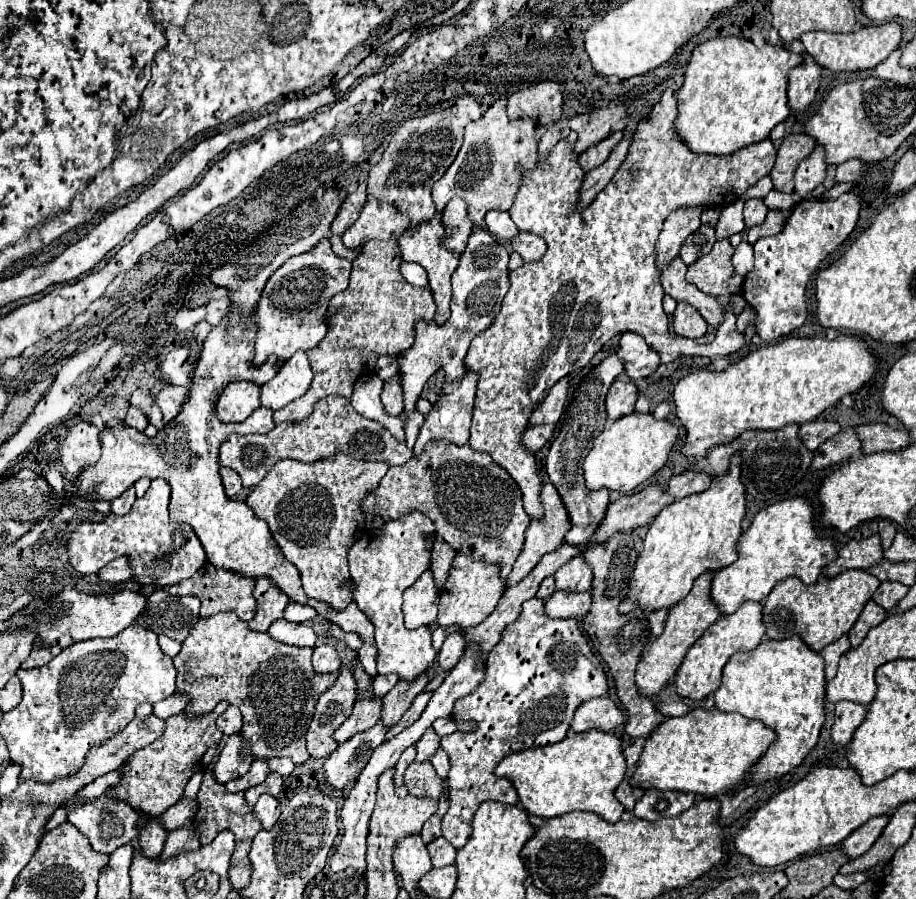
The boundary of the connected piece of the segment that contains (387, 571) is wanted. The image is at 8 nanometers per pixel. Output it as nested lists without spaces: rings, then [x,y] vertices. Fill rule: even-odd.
[[[407,513],[395,521],[385,523],[381,529],[365,533],[349,551],[351,577],[357,581],[355,603],[375,625],[375,645],[379,649],[377,671],[379,675],[397,673],[401,681],[415,681],[415,677],[427,673],[437,657],[431,645],[429,627],[415,631],[405,629],[401,613],[401,593],[413,585],[419,575],[431,565],[431,547],[425,545],[423,535],[435,531],[433,523],[423,513]]]

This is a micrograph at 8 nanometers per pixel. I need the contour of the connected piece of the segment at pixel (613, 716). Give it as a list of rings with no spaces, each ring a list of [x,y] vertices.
[[[605,695],[605,697],[597,697],[581,703],[579,709],[575,711],[571,729],[575,733],[583,733],[589,729],[613,733],[623,723],[625,723],[625,713],[617,707],[615,701],[611,701]]]

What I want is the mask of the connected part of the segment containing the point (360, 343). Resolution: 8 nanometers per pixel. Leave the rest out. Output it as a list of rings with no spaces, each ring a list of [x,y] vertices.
[[[399,239],[367,241],[361,247],[361,253],[353,261],[349,287],[343,293],[337,293],[329,305],[327,337],[311,349],[311,363],[315,371],[311,387],[301,399],[275,411],[275,423],[305,421],[313,413],[315,401],[327,395],[341,395],[349,399],[357,377],[371,375],[379,357],[397,357],[413,345],[415,321],[433,321],[435,301],[431,291],[409,285],[399,271],[401,263],[403,257]]]

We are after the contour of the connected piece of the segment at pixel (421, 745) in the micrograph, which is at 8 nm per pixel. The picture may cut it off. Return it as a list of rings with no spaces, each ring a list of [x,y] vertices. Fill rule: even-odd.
[[[429,727],[427,733],[417,741],[417,757],[415,757],[415,761],[419,761],[419,763],[429,761],[437,749],[439,749],[439,735],[435,733],[433,727]]]

